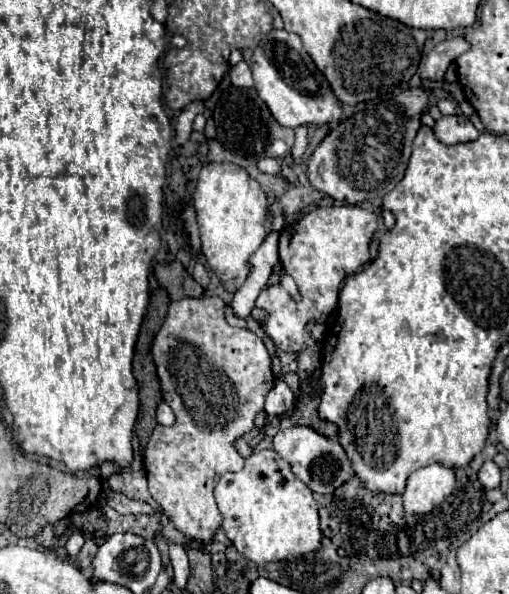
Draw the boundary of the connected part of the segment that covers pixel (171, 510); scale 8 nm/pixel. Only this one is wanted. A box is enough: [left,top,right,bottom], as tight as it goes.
[145,296,275,544]

